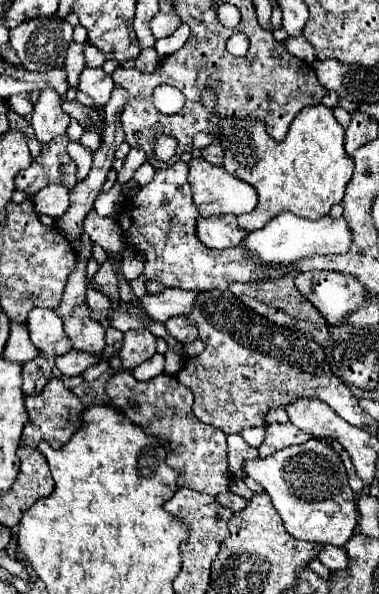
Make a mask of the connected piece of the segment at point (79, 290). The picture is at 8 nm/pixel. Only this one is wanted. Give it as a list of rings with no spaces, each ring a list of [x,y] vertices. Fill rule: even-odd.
[[[82,234],[82,242],[84,242],[86,248],[78,256],[76,270],[70,274],[64,298],[62,298],[62,302],[60,302],[58,310],[56,310],[56,314],[62,316],[62,318],[68,316],[70,310],[76,304],[84,304],[86,302],[86,284],[88,284],[88,278],[86,278],[86,260],[90,258],[90,238],[88,238],[88,234]]]

